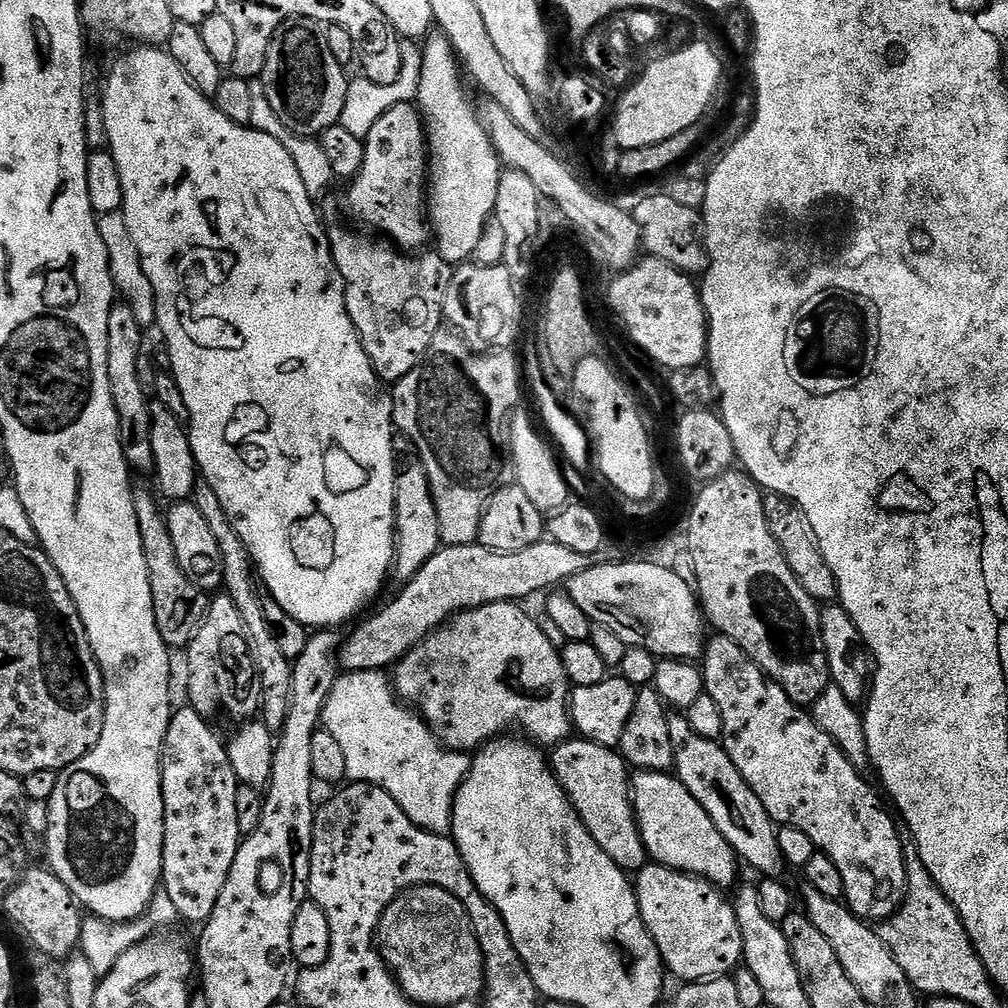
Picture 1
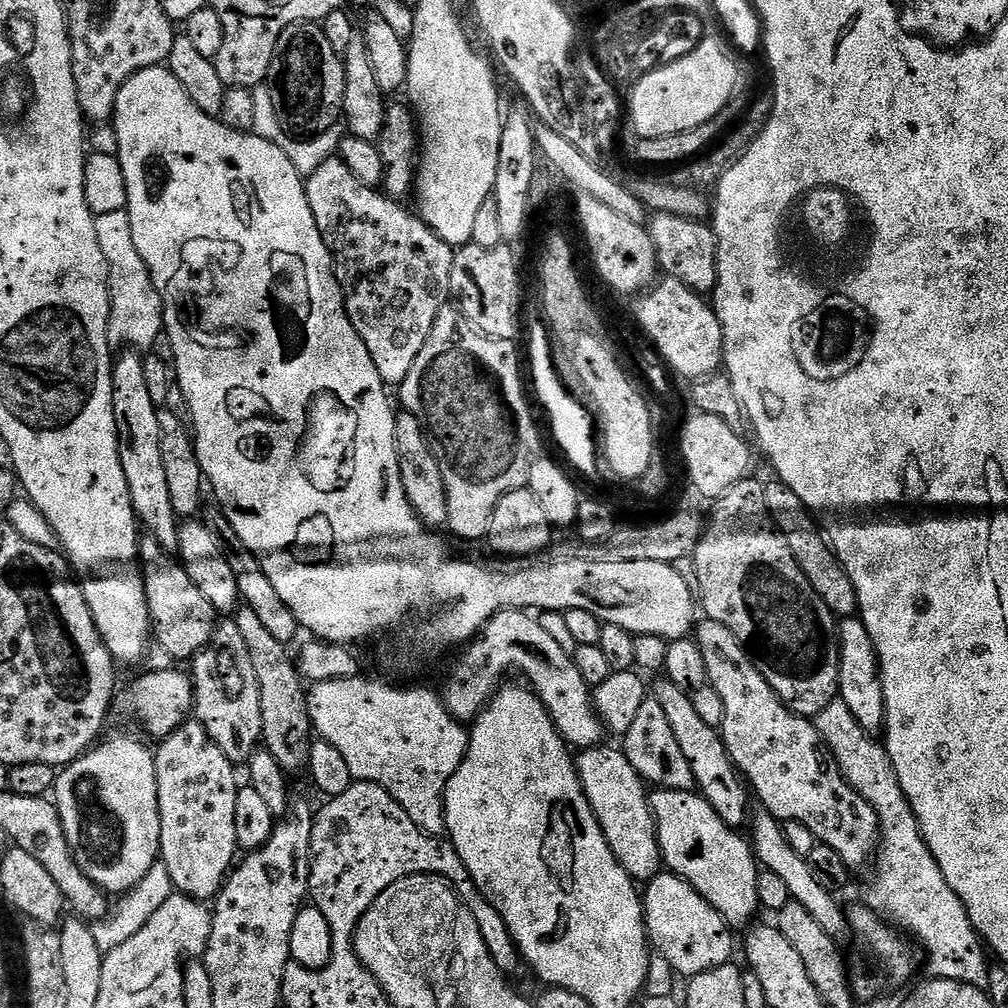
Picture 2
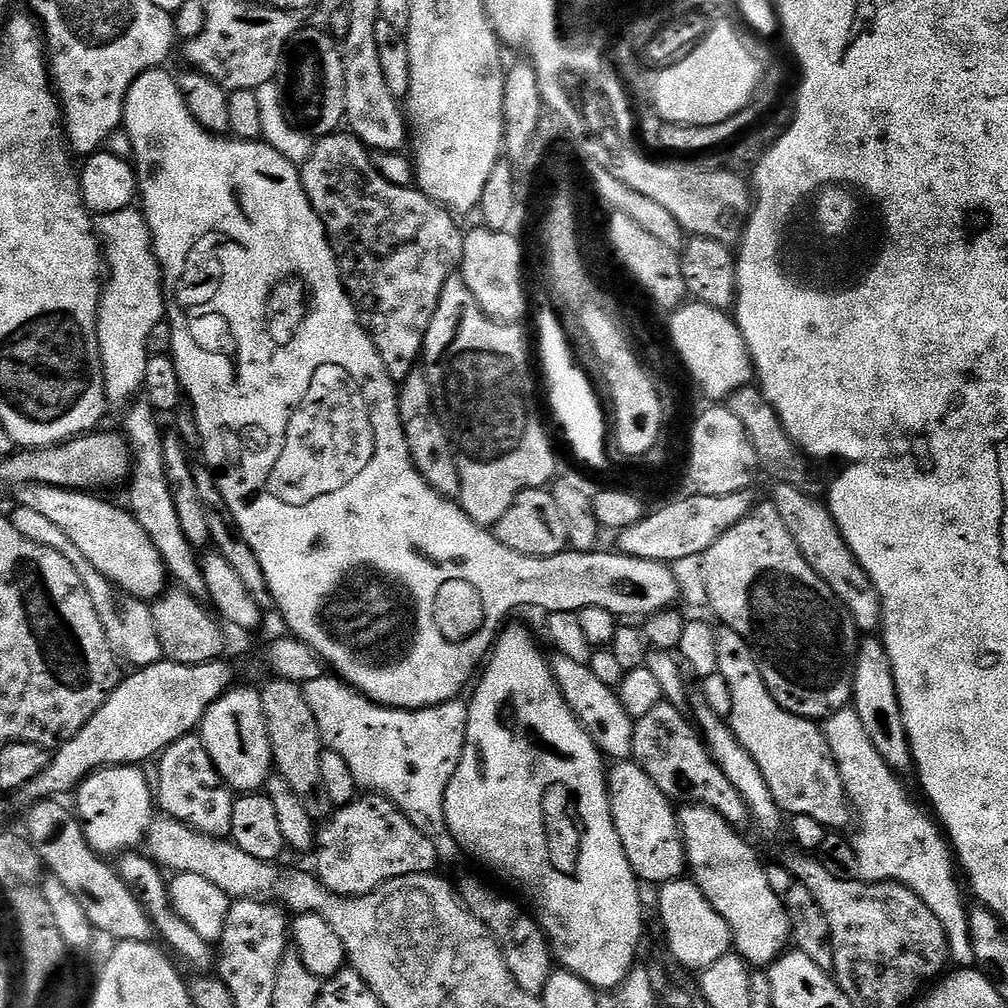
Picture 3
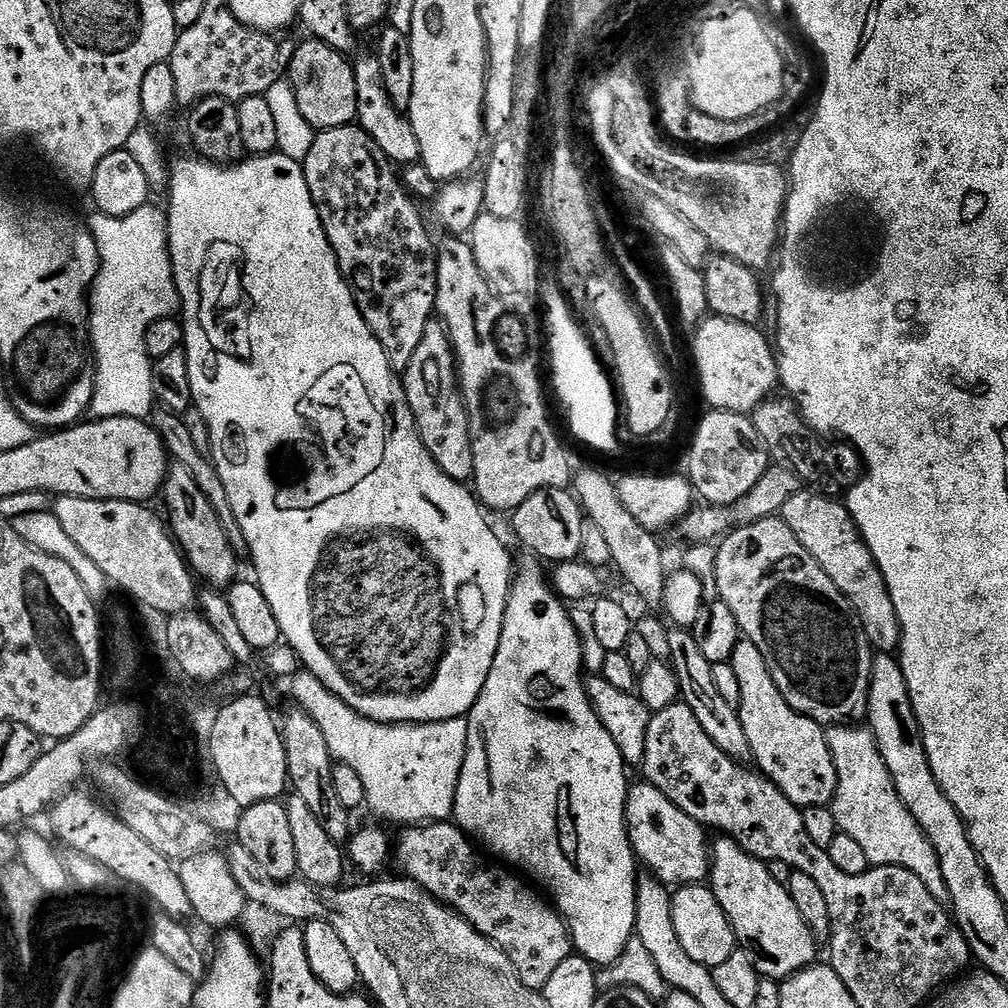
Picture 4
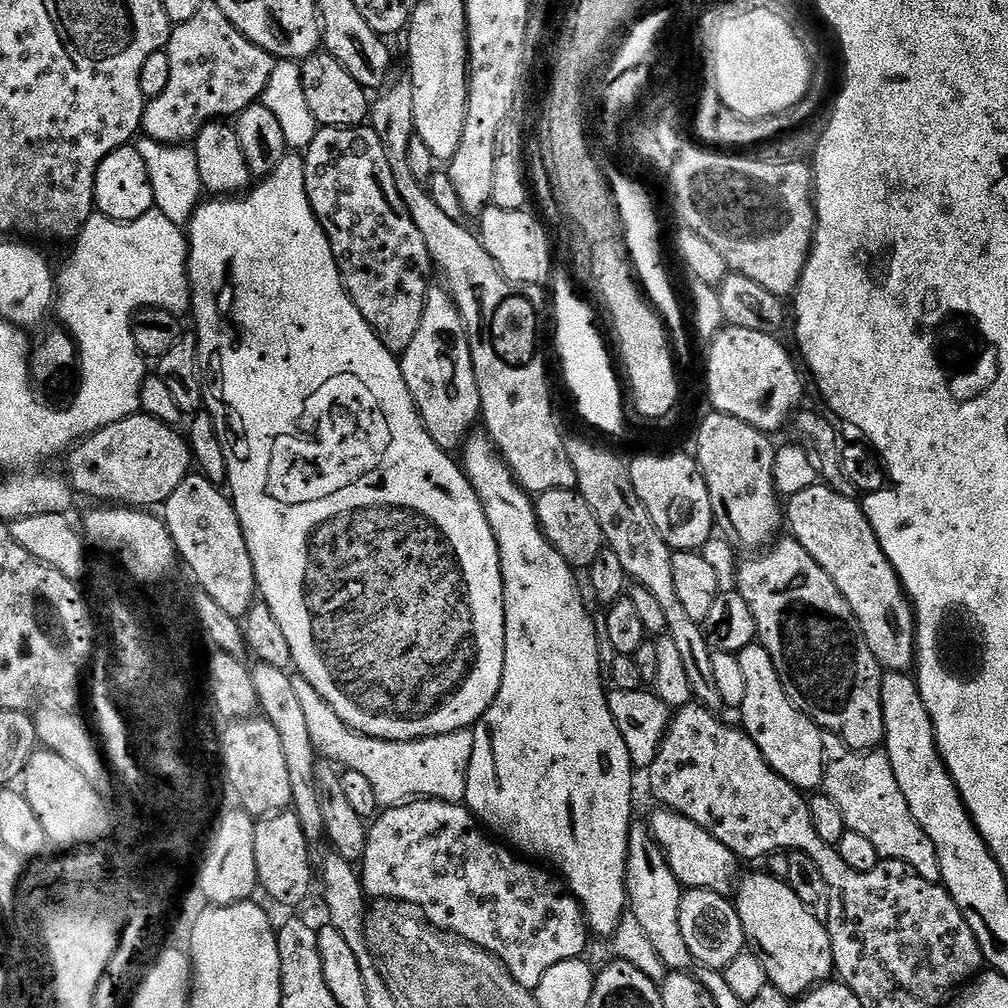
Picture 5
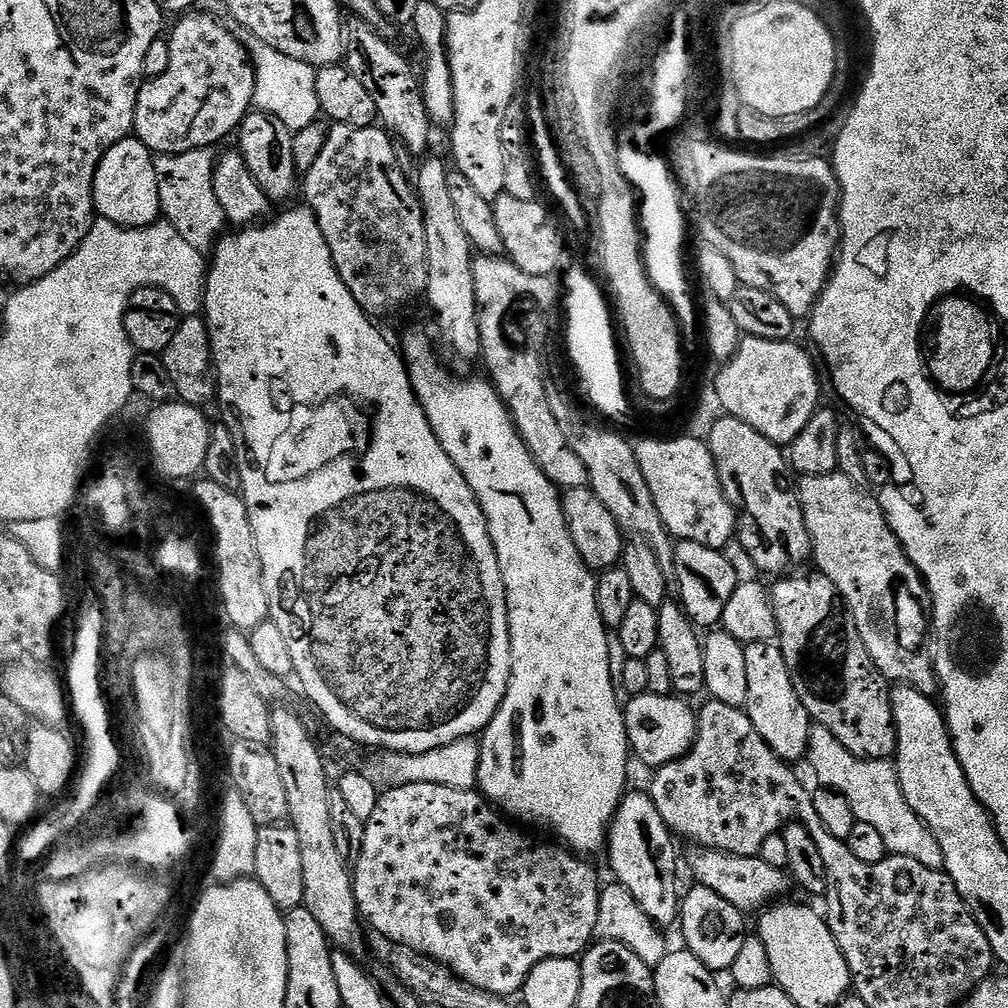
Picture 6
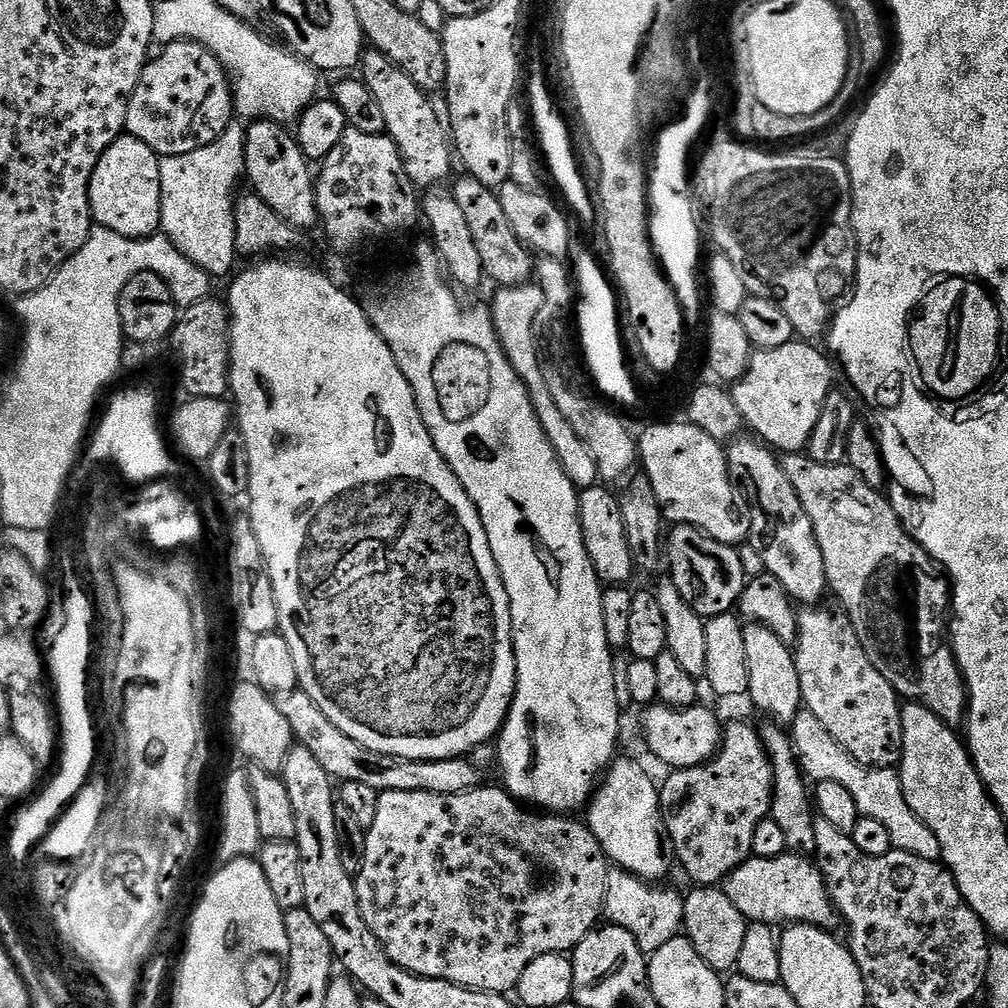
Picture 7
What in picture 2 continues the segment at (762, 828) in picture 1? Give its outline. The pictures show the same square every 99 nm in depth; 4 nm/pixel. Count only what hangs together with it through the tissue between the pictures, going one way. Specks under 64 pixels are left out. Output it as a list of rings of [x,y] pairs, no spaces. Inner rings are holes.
[[[660,678],[656,688],[654,684],[654,699],[661,704],[662,711],[666,713],[666,719],[670,722],[670,730],[674,730],[674,738],[678,738],[678,744],[682,746],[682,752],[686,754],[686,760],[694,770],[696,788],[700,795],[708,799],[710,806],[714,806],[718,818],[722,818],[726,826],[737,830],[743,829],[743,824],[745,823],[745,827],[750,820],[750,812],[748,816],[750,792],[736,763],[726,750],[723,735],[714,726],[706,726],[706,722],[702,722],[702,717],[694,710],[691,695],[667,678]]]

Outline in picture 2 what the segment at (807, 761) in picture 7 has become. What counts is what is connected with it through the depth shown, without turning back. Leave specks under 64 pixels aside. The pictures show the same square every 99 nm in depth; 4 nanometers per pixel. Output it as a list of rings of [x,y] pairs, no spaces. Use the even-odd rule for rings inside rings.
[[[837,698],[834,702],[830,702],[826,710],[822,710],[815,716],[814,723],[828,751],[838,762],[838,770],[846,778],[846,782],[857,794],[866,798],[866,802],[870,802],[870,806],[878,814],[880,846],[876,849],[874,857],[876,885],[872,888],[872,896],[876,899],[874,901],[876,911],[897,929],[914,937],[915,943],[919,945],[926,957],[926,968],[932,971],[929,973],[935,979],[961,980],[963,984],[987,989],[989,953],[966,914],[966,906],[960,901],[958,894],[954,894],[954,890],[950,888],[950,882],[946,880],[946,874],[942,872],[942,866],[938,866],[934,854],[930,852],[930,846],[924,841],[922,830],[918,826],[918,818],[906,794],[902,792],[902,786],[898,782],[896,771],[888,757],[888,749],[873,733],[867,732],[862,727],[858,718],[854,718],[850,706],[846,706],[846,702],[842,699]]]

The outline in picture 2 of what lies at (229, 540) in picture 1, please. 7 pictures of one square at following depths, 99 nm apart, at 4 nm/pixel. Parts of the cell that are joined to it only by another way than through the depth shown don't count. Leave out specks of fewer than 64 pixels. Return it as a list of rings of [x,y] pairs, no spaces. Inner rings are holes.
[[[241,606],[236,609],[234,619],[238,630],[242,630],[242,638],[246,638],[246,650],[250,650],[250,662],[254,662],[254,675],[258,678],[263,747],[270,754],[274,754],[274,759],[284,772],[303,773],[308,767],[314,739],[305,681],[300,678],[295,659],[291,655],[288,657],[289,649],[282,642],[278,642],[278,638],[269,634],[265,624],[254,614],[254,610]]]

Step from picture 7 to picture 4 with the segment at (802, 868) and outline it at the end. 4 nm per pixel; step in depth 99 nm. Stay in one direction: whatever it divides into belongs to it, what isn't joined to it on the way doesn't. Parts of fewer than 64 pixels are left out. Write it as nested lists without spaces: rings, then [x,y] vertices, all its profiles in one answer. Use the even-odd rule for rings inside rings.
[[[647,782],[633,783],[628,790],[626,802],[626,826],[628,840],[632,851],[636,853],[637,861],[649,868],[651,875],[665,886],[683,886],[686,884],[704,884],[710,876],[710,839],[704,825],[700,824],[686,810],[678,810],[662,790]]]

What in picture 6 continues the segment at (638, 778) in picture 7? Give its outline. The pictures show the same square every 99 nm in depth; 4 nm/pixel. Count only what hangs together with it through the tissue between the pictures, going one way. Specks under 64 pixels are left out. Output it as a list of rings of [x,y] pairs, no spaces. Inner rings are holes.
[[[629,791],[624,801],[618,806],[618,810],[612,819],[612,825],[608,827],[608,843],[606,845],[606,857],[612,867],[615,879],[630,894],[634,894],[634,902],[646,910],[646,914],[654,923],[661,926],[675,925],[680,914],[681,893],[676,893],[676,844],[674,834],[662,822],[662,814],[658,814],[658,806],[654,806],[651,795],[647,791]]]

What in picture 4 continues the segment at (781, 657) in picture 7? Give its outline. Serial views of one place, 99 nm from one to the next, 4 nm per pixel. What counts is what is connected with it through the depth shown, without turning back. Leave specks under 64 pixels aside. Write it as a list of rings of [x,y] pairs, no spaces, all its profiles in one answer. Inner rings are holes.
[[[741,638],[734,646],[730,663],[742,689],[738,711],[755,767],[801,810],[831,805],[836,797],[836,771],[825,729],[810,717],[795,712],[782,698],[766,666],[766,658],[762,658],[762,650],[754,642]]]

